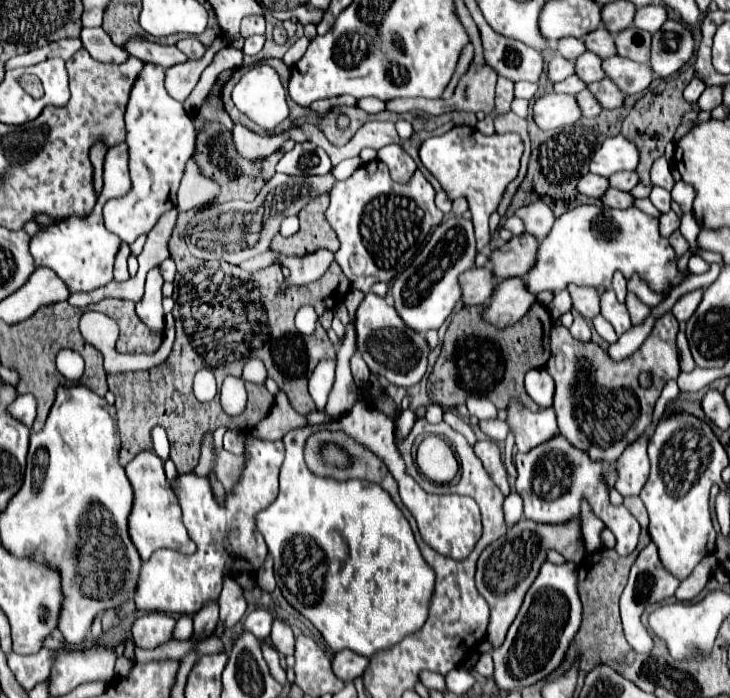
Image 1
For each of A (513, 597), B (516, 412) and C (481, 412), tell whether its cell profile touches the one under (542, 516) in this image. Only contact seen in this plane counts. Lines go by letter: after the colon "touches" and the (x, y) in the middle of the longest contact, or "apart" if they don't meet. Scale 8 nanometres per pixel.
A: touches (551, 523)
B: touches (538, 446)
C: apart

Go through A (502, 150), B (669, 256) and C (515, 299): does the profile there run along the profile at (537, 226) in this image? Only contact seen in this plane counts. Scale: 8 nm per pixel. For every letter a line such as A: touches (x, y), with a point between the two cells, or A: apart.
A: apart
B: touches (550, 230)
C: apart

